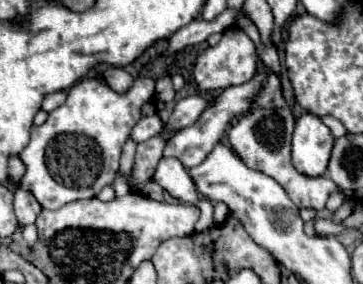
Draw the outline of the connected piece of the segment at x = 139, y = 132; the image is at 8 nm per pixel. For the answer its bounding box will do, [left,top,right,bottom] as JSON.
[131,115,163,143]

